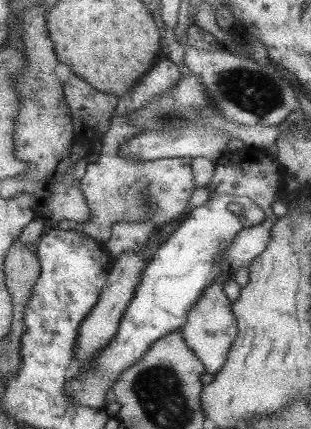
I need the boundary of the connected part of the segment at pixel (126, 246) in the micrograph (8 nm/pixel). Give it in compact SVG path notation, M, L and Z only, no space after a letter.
M117 222L111 226L108 240L104 242L106 250L110 253L112 260L126 251L140 251L144 247L148 236L153 232L155 225L152 223L139 222Z

